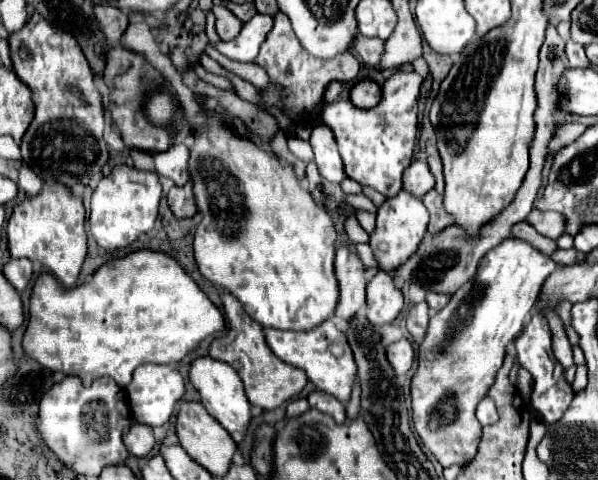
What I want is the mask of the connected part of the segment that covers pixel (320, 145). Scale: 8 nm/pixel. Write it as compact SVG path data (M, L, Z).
M323 125L315 127L309 143L313 147L319 173L333 183L341 183L347 175L343 173L343 161L337 153L337 145L335 145L335 137L333 137L331 129L327 129Z

